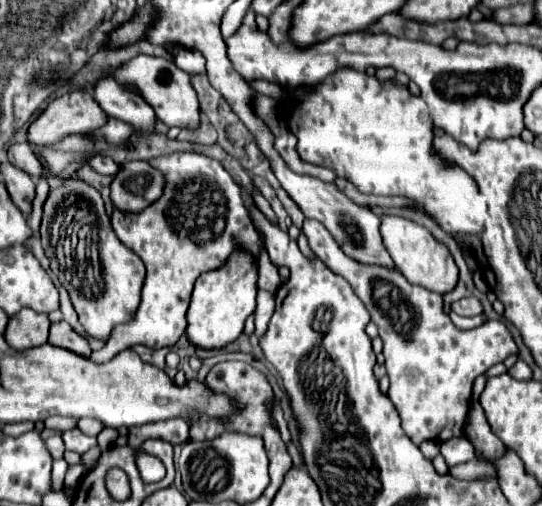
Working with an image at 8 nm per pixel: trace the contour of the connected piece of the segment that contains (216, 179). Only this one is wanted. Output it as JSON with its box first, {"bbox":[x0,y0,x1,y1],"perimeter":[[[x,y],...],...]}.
{"bbox":[91,153,261,363],"perimeter":[[[201,153],[165,155],[165,191],[161,199],[137,215],[113,211],[111,223],[119,241],[131,251],[139,251],[147,277],[133,323],[125,323],[125,327],[113,331],[109,343],[91,353],[93,363],[107,363],[119,351],[133,345],[171,347],[185,333],[185,315],[195,279],[225,263],[233,247],[249,247],[257,257],[261,249],[259,235],[241,197],[241,187],[219,161]]]}

